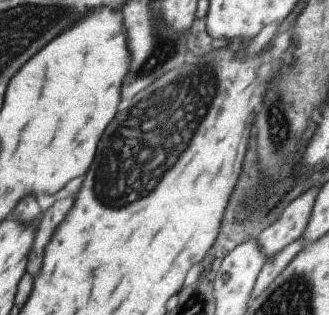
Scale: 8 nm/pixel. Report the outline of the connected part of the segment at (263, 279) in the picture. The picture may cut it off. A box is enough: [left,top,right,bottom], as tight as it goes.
[251,237,302,299]

